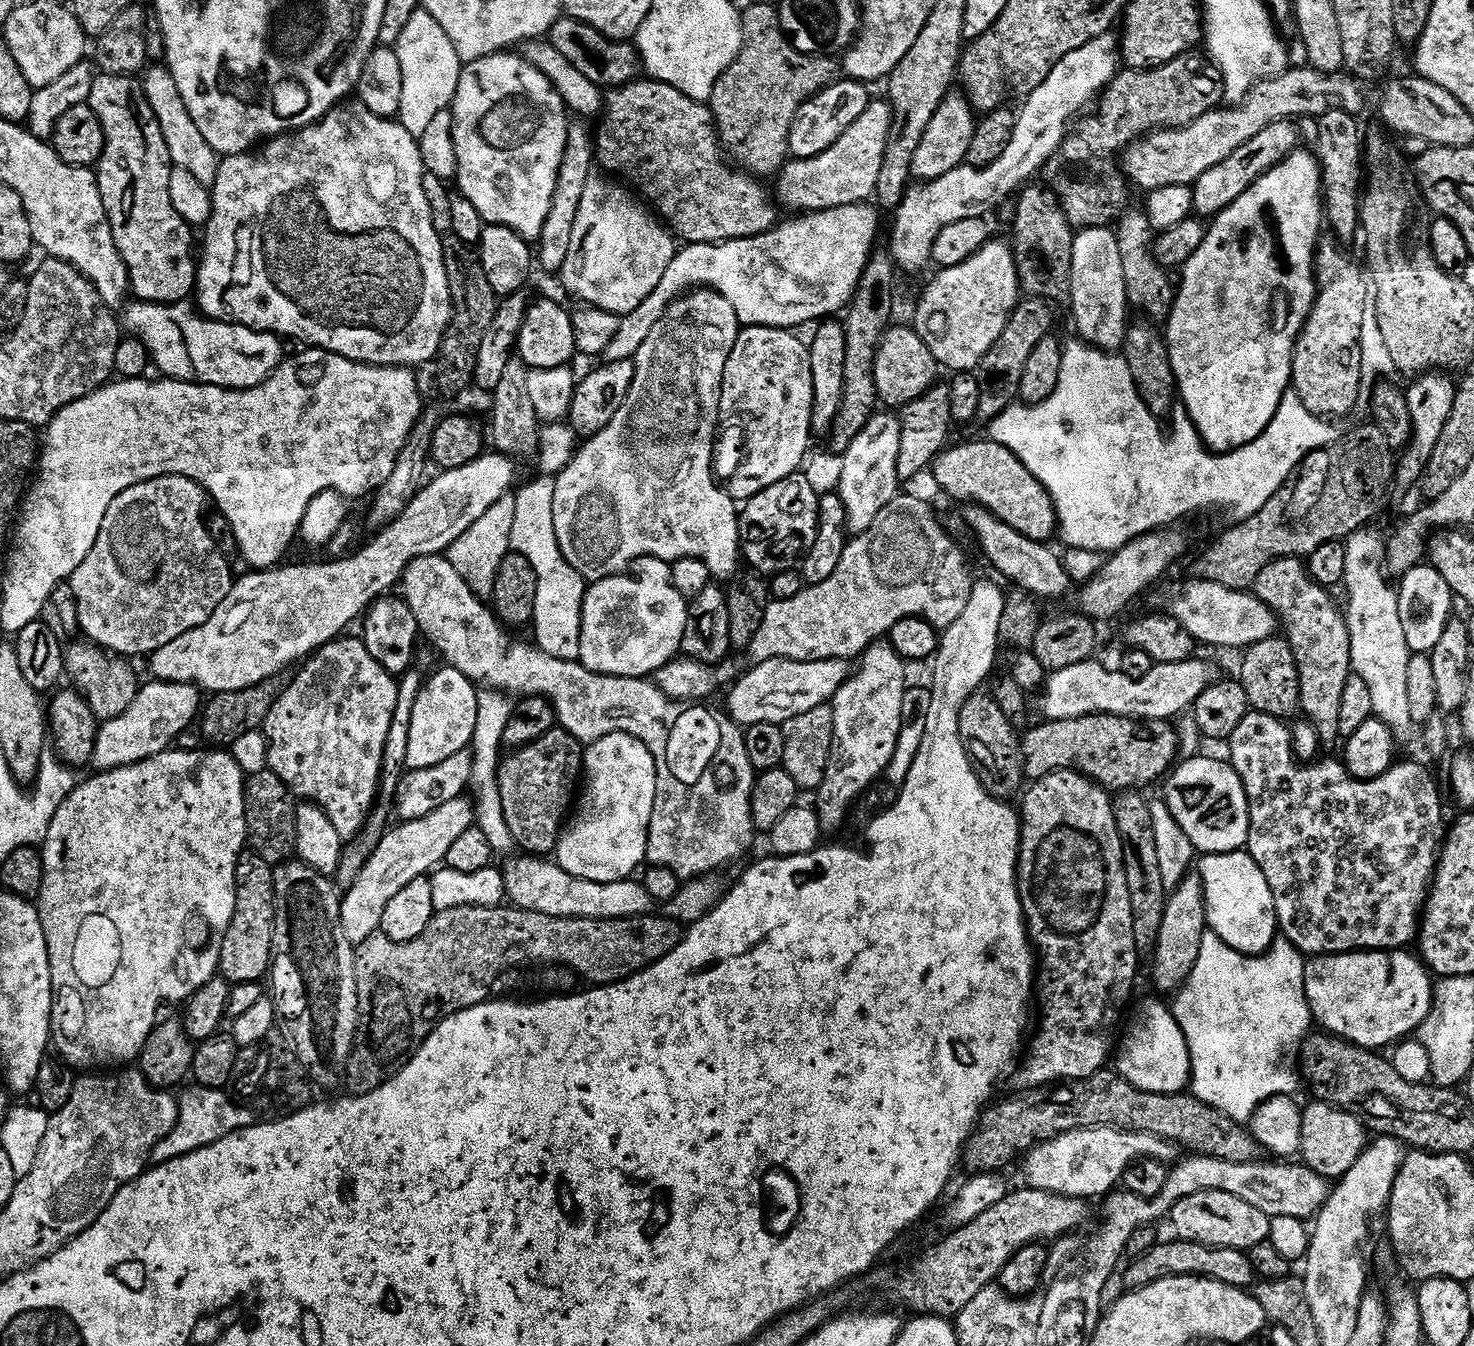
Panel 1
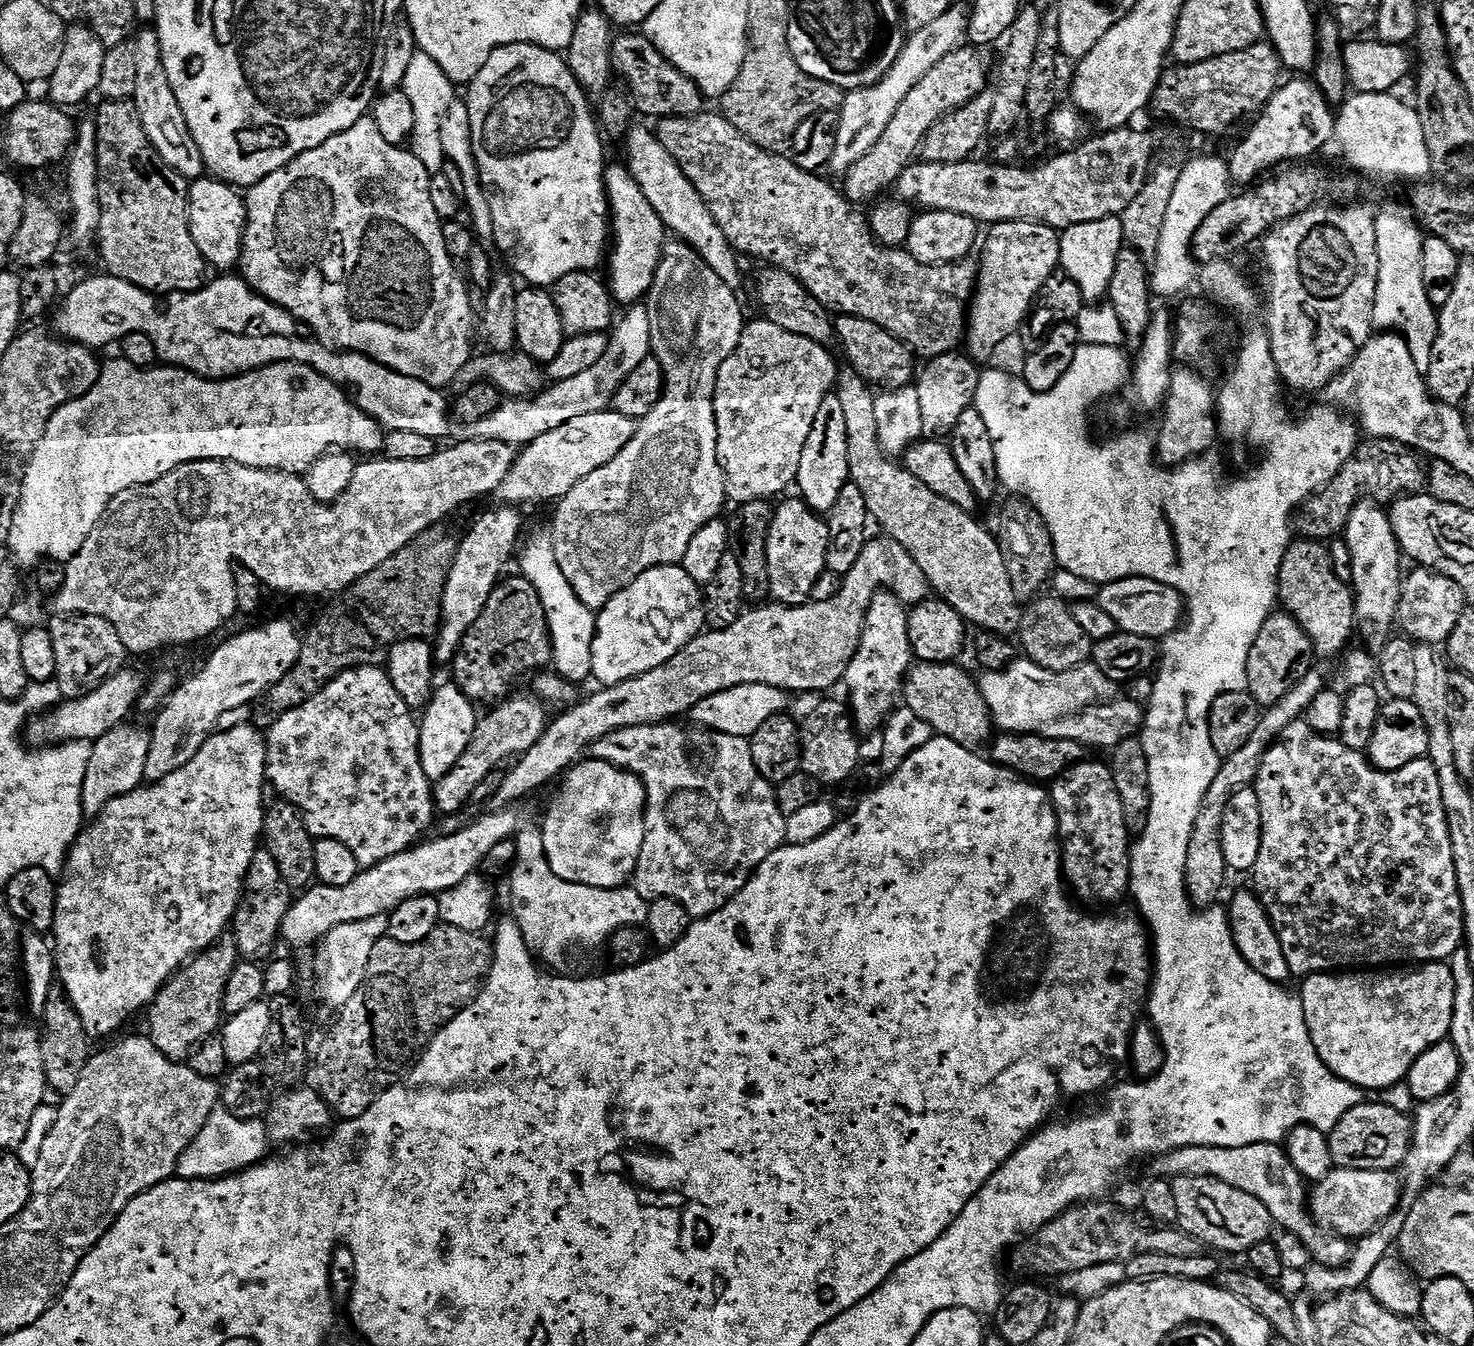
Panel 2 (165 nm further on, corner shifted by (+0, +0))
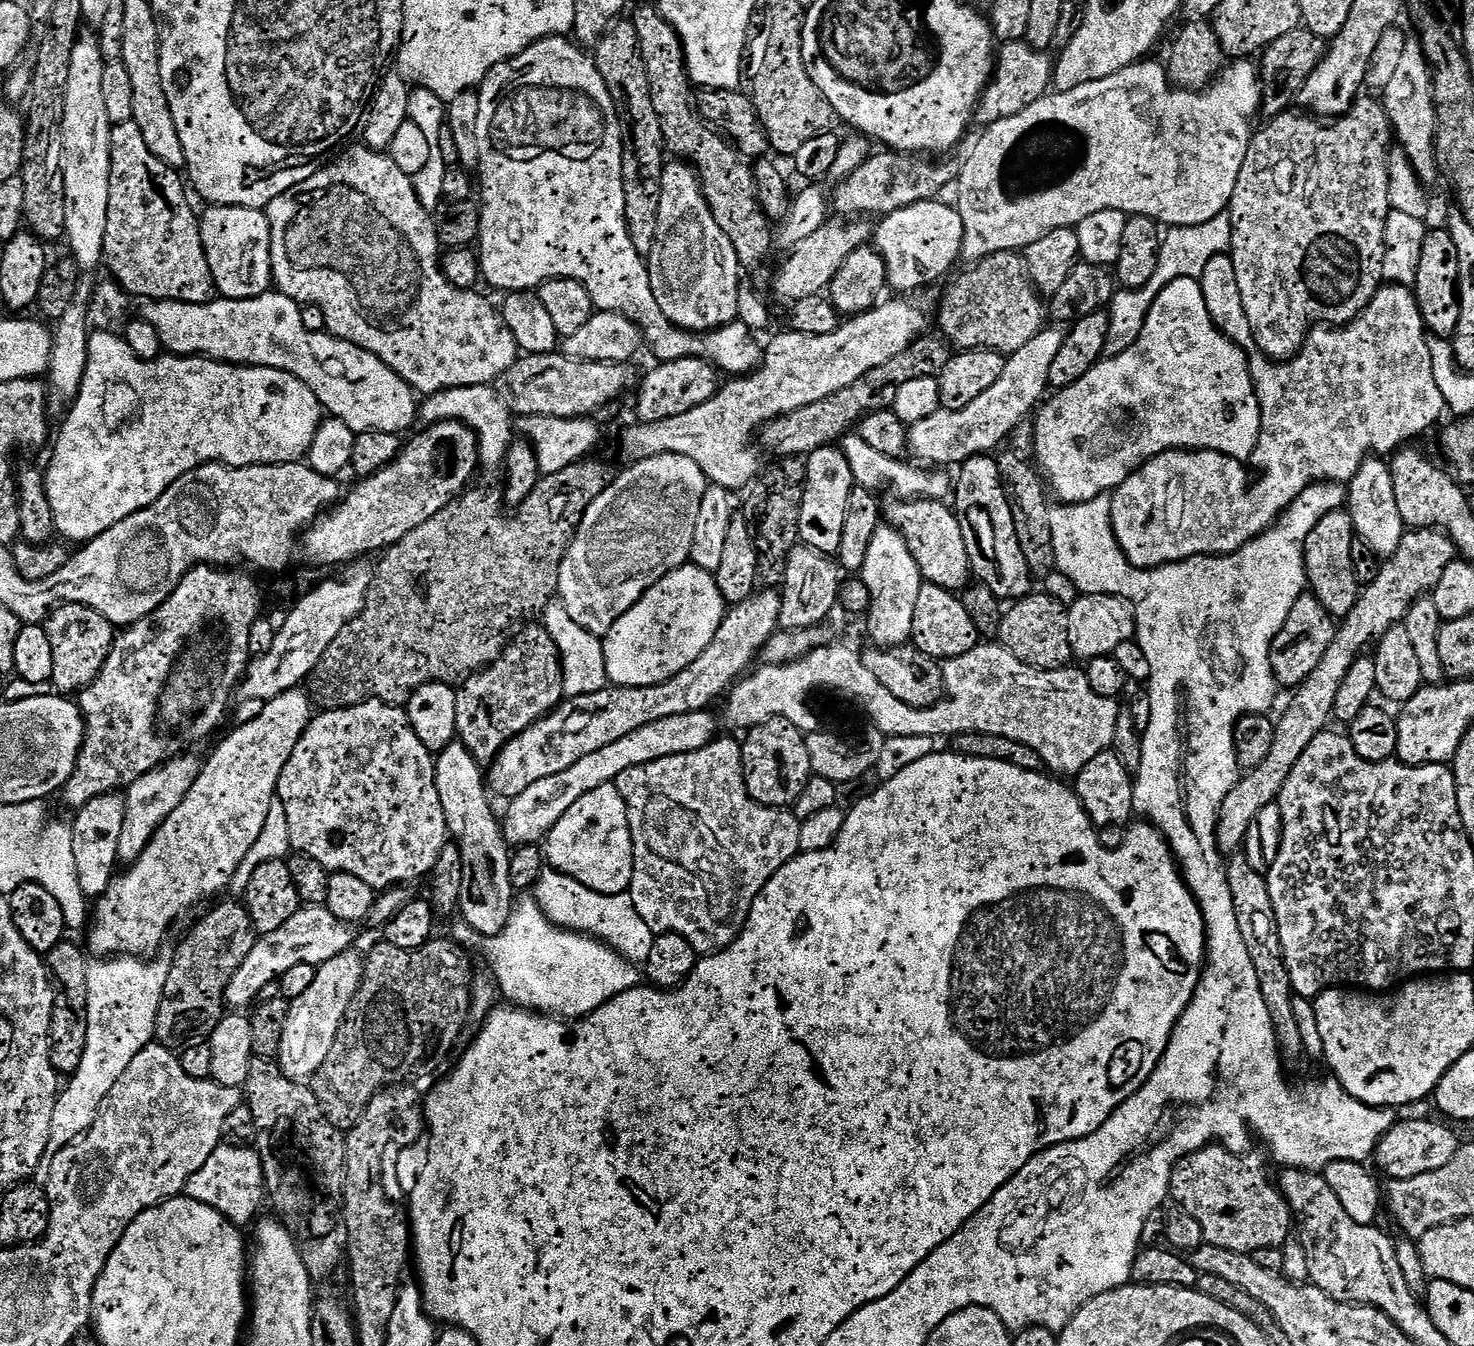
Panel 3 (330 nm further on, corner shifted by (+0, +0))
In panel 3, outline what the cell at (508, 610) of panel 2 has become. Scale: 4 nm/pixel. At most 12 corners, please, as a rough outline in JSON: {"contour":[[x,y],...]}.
{"contour":[[540,624],[457,689],[457,739],[495,760],[559,707]]}

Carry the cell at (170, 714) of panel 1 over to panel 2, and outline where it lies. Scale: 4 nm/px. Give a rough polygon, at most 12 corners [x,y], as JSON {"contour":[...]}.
{"contour":[[125,722],[92,744],[85,817],[145,783],[152,733]]}

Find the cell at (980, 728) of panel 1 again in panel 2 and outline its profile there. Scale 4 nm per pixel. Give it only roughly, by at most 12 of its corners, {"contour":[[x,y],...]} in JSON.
{"contour":[[915,663],[905,707],[980,750],[993,737],[980,685],[957,663]]}

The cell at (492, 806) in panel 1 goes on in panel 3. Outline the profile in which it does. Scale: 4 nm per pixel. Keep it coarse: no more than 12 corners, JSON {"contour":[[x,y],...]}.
{"contour":[[545,867],[536,901],[556,927],[645,965],[656,934],[631,893],[602,895]]}

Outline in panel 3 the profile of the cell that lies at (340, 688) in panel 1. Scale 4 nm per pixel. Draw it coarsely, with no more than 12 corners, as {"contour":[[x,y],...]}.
{"contour":[[381,700],[313,715],[286,839],[377,890],[450,843],[434,754]]}

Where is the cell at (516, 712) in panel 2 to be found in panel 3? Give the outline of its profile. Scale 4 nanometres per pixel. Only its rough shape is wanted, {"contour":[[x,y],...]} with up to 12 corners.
{"contour":[[779,591],[731,605],[686,670],[565,699],[486,772],[522,790],[650,726],[711,709],[780,628]]}

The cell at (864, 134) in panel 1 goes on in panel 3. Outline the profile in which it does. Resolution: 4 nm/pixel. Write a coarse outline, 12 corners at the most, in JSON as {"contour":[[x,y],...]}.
{"contour":[[1027,42],[999,49],[974,113],[980,126],[1049,95],[1054,60]]}

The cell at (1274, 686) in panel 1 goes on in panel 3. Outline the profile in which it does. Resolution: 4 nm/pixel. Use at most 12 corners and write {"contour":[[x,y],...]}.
{"contour":[[1305,594],[1272,640],[1281,689],[1318,670],[1337,621]]}

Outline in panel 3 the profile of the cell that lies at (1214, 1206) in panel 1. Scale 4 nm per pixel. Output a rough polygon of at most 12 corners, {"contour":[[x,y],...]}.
{"contour":[[1209,1146],[1171,1199],[1207,1243],[1284,1248],[1294,1217],[1255,1150]]}

